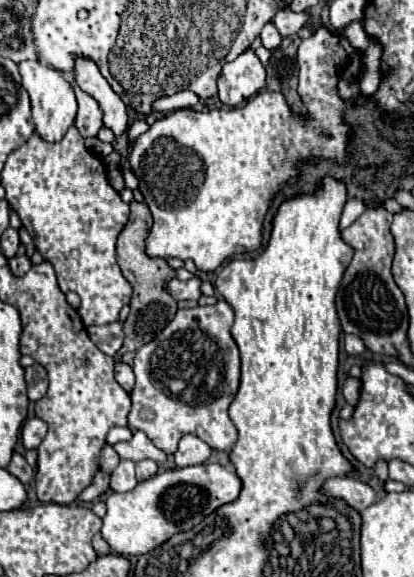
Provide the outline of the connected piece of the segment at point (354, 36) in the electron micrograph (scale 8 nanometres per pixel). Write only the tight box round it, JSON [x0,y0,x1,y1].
[344,21,370,51]

